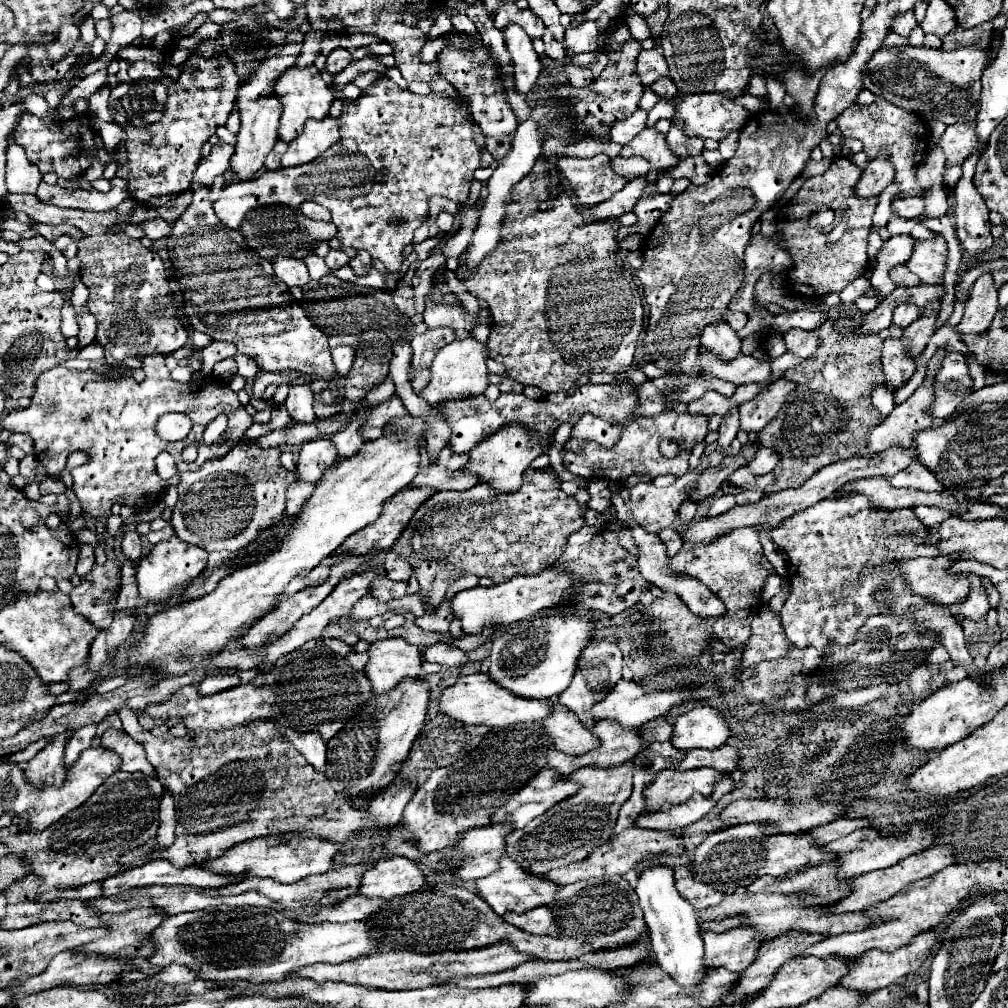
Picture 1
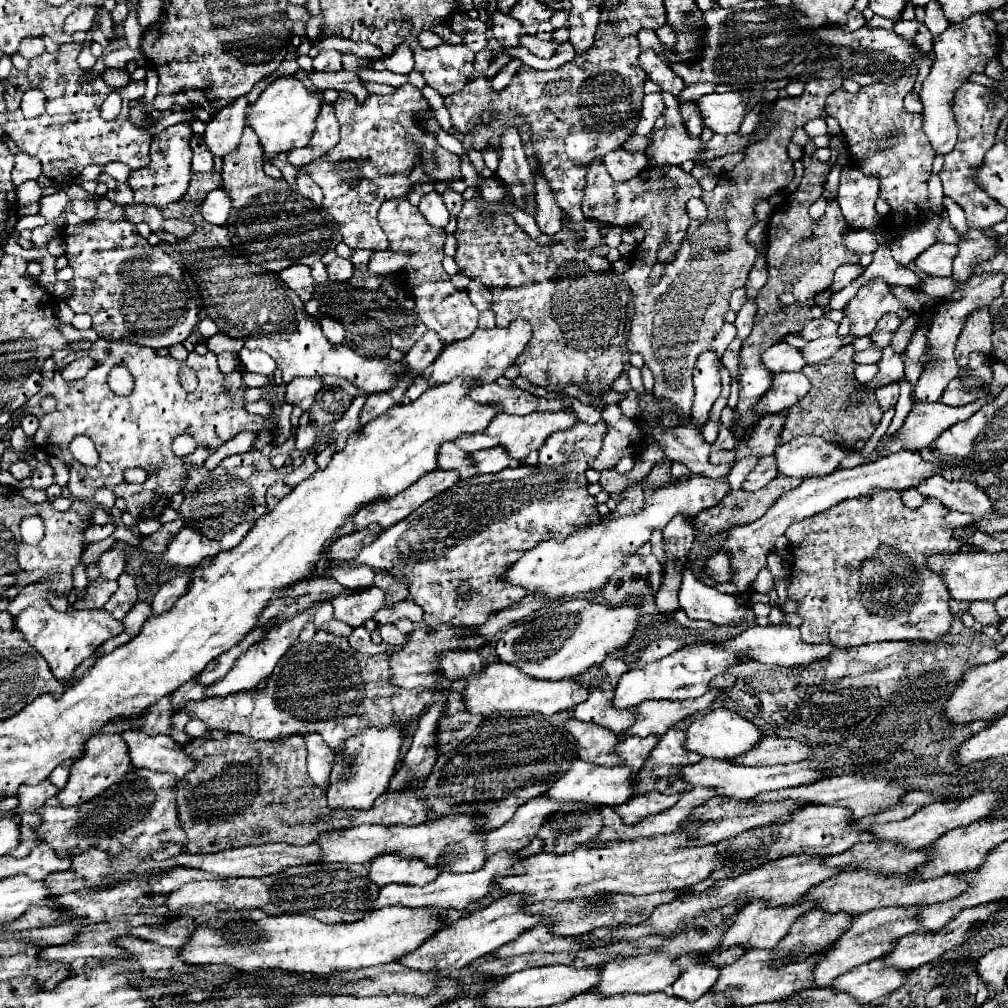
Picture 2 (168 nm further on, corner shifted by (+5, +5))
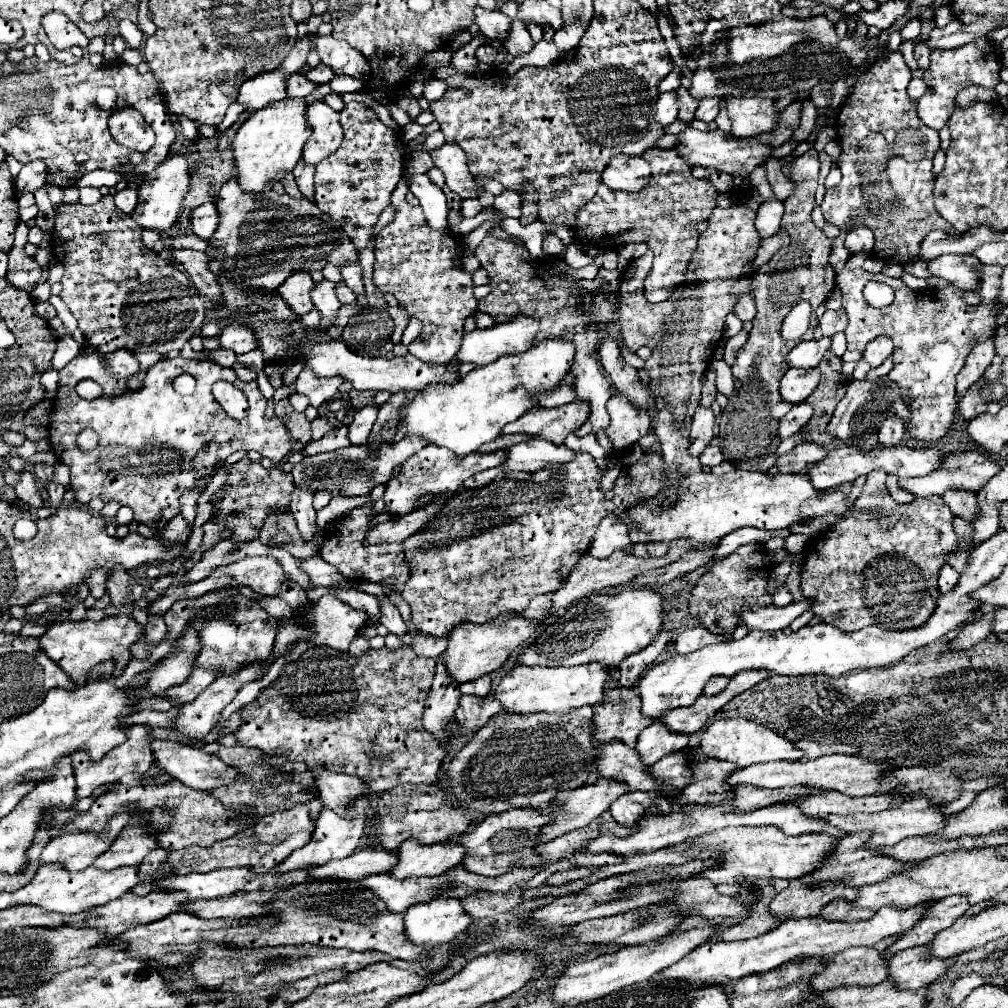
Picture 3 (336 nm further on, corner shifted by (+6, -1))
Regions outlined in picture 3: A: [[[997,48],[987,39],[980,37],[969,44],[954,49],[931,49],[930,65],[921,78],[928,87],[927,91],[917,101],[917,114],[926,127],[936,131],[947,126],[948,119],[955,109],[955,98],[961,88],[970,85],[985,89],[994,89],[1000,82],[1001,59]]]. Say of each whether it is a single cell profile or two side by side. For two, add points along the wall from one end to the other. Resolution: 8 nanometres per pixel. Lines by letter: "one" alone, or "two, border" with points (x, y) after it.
A: one

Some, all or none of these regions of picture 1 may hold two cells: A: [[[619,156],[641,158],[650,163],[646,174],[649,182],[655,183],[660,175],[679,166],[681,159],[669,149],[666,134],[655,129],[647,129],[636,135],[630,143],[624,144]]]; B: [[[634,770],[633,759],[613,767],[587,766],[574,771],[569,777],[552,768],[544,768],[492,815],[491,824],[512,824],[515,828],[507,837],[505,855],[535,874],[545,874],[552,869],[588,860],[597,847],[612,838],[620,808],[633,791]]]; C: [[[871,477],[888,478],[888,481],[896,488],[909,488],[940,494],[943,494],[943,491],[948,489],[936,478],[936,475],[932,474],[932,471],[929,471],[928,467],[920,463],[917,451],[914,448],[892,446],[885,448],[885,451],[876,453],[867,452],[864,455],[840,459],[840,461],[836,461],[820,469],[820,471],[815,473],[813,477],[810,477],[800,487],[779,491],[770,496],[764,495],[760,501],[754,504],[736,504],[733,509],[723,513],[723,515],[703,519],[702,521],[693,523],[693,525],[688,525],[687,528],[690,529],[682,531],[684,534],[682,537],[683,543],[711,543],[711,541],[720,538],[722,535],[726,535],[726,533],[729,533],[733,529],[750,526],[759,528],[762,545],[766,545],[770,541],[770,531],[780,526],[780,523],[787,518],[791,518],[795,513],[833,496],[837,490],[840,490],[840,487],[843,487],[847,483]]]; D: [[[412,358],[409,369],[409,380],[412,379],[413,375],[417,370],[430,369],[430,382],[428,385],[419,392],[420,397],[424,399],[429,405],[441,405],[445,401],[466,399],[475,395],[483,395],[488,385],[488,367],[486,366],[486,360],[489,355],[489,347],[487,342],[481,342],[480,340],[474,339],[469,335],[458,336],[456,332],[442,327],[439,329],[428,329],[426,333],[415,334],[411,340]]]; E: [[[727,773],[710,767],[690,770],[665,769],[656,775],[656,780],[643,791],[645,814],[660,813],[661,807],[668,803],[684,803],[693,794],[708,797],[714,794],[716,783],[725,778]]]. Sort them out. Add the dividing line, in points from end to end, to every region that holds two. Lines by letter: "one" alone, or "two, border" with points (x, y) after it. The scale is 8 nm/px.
A: one
B: two, border (567, 777), (580, 785), (578, 792), (550, 806), (544, 812), (515, 830)
C: two, border (919, 460), (914, 461), (905, 469), (888, 478)
D: two, border (459, 336), (446, 344), (433, 357), (429, 368)
E: one

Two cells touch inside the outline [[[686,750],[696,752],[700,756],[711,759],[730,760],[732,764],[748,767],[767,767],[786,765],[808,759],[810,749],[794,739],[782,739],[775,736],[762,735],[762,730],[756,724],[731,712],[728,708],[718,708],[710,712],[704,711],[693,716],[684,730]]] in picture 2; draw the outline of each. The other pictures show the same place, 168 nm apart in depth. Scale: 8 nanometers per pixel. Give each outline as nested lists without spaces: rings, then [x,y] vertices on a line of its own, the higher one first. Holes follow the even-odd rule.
[[[718,708],[710,712],[704,711],[697,716],[693,716],[684,730],[686,750],[696,752],[700,756],[711,759],[732,760],[735,756],[748,752],[753,745],[758,745],[762,741],[762,730],[756,724],[739,716],[736,712],[731,712],[728,708]]]
[[[763,736],[758,745],[753,745],[748,752],[735,756],[731,763],[748,767],[767,767],[800,762],[809,756],[810,749],[797,740]]]

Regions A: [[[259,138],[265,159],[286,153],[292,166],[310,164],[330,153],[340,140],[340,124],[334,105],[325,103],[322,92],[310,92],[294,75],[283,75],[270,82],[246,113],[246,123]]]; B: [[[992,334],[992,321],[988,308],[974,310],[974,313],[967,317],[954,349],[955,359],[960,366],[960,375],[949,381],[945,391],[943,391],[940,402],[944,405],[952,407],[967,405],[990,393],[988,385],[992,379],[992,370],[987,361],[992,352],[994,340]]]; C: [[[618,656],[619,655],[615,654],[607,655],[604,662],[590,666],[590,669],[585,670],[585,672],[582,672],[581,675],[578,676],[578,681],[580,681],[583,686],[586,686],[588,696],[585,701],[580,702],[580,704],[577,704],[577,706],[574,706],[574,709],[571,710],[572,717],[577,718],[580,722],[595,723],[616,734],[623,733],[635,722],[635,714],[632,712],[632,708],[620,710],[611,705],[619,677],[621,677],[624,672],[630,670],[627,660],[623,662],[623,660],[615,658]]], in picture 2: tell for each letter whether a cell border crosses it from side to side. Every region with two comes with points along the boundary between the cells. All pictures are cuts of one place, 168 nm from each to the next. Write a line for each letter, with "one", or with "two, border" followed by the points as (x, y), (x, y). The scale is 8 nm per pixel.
A: two, border (323, 100), (314, 122), (314, 129), (306, 144), (298, 148), (291, 148), (286, 153)
B: two, border (988, 356), (975, 351), (968, 357), (966, 366), (960, 369)
C: one

